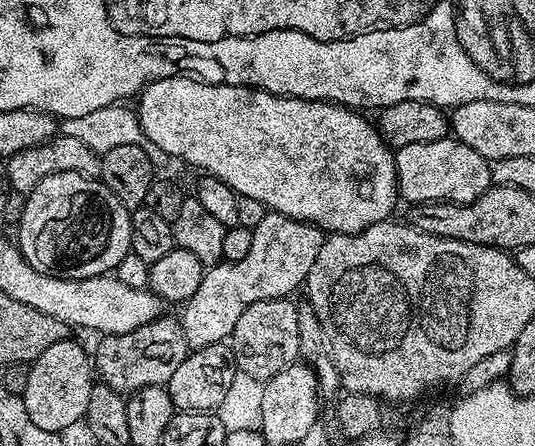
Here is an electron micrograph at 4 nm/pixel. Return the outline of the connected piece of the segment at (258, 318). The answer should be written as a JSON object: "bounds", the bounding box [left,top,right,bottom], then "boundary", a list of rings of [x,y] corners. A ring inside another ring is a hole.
{"bounds":[229,297,300,381],"boundary":[[[287,297],[266,299],[249,305],[249,309],[241,313],[229,346],[235,355],[235,366],[242,374],[244,371],[251,379],[266,381],[300,358],[297,333],[299,307],[291,302]]]}

